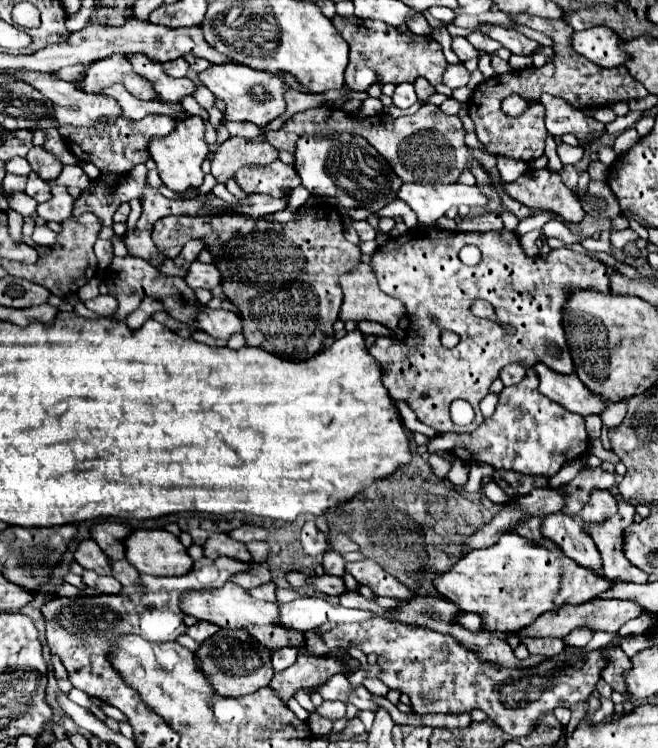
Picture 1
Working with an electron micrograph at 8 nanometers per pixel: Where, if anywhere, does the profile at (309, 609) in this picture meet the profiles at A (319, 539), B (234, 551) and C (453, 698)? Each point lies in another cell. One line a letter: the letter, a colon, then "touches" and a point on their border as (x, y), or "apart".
A: apart
B: apart
C: touches (367, 618)

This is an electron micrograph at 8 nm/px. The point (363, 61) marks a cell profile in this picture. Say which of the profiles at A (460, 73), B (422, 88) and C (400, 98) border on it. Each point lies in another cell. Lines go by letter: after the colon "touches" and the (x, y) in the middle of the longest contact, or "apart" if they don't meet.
A: touches (443, 73)
B: touches (426, 79)
C: touches (404, 82)

